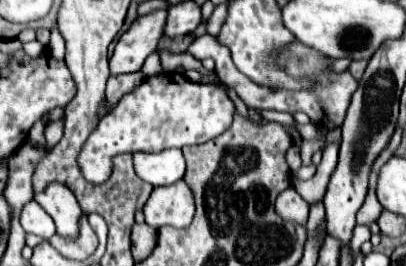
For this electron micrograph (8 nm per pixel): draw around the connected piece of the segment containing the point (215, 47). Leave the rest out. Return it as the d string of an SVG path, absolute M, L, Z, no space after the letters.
M202 35L202 37L196 37L192 41L192 45L188 47L188 53L194 55L196 59L206 59L206 57L212 57L215 61L214 71L222 83L226 83L228 87L232 87L238 97L252 109L276 109L276 111L286 111L286 113L294 113L294 111L304 111L312 123L316 125L328 125L330 129L336 129L342 125L344 117L346 117L346 109L350 105L350 99L352 99L352 93L356 91L358 83L356 79L344 71L342 75L332 75L330 73L330 63L324 65L324 69L320 71L320 81L316 81L316 89L308 89L308 91L284 91L284 89L278 89L278 91L272 91L272 89L264 89L262 85L256 85L252 83L248 77L244 77L244 73L240 73L236 69L236 65L232 63L230 59L230 53L228 49L224 49L224 45L220 45L216 41L216 37L210 37L210 35Z

